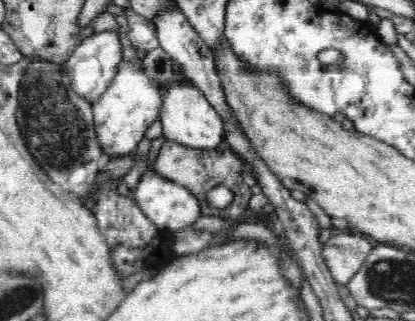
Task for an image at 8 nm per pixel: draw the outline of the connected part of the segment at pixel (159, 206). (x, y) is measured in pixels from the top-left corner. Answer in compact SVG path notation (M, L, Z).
M161 136L151 142L151 149L148 153L147 170L142 174L137 188L131 194L139 209L147 216L147 218L155 225L159 234L171 234L177 230L185 229L202 216L201 206L197 197L189 192L181 183L173 182L172 180L165 179L161 175L157 175L153 171L153 160L159 154L160 148L167 142L164 136Z

